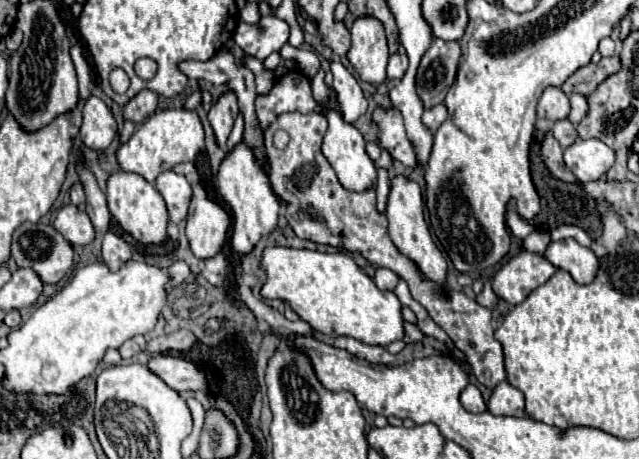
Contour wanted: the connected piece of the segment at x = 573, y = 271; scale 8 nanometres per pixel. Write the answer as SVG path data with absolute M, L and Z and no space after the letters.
M572 238L560 240L560 242L552 242L548 246L548 250L544 252L544 256L556 268L562 268L562 270L570 272L570 276L578 284L590 284L598 274L598 266L600 266L598 256L590 248L580 246Z

